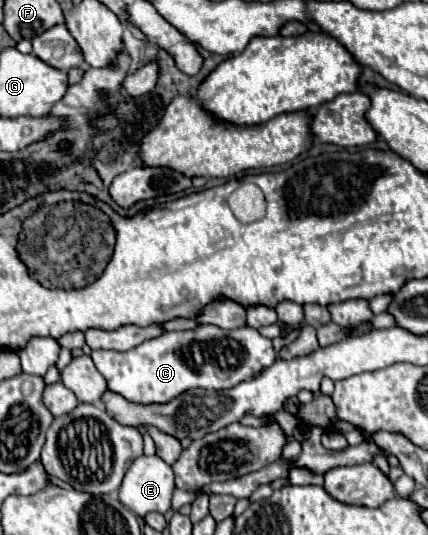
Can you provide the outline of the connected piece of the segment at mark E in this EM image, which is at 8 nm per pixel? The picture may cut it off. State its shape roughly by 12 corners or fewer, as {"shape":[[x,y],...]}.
{"shape":[[137,457],[119,487],[133,513],[171,509],[173,469]]}

